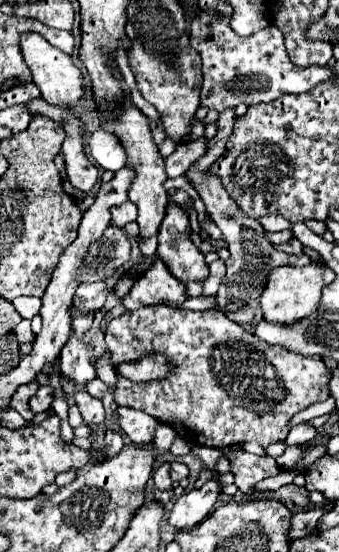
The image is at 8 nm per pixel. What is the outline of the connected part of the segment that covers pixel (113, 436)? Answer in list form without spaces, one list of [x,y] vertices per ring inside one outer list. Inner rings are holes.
[[[108,429],[106,435],[104,435],[104,443],[106,443],[106,457],[114,457],[116,453],[120,453],[120,447],[124,447],[124,439],[118,431],[112,431]]]

